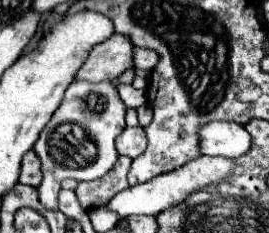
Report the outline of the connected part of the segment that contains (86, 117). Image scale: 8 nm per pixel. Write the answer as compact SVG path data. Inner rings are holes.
M73 81L69 89L65 91L65 97L59 105L59 109L53 113L51 121L45 125L45 129L39 135L39 141L35 143L33 151L37 153L41 161L41 173L43 173L43 183L39 187L39 199L45 207L57 209L57 193L61 189L61 181L71 177L77 181L93 181L103 177L117 161L117 149L115 149L115 137L125 129L125 103L121 101L115 85L111 81L101 81L101 83L87 83L87 81ZM61 123L77 123L83 127L87 133L89 141L97 147L97 155L91 163L75 163L75 157L51 157L49 155L49 145L47 139L49 135L61 125Z

